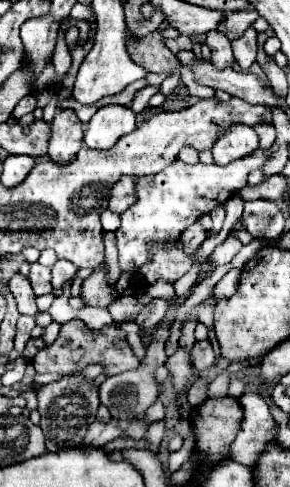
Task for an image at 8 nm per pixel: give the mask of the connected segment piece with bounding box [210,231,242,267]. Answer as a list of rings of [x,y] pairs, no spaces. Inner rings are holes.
[[[232,231],[232,233],[226,237],[226,241],[224,241],[224,243],[216,245],[216,249],[212,251],[210,259],[212,259],[214,267],[218,267],[218,265],[222,265],[222,263],[230,263],[230,261],[232,261],[232,257],[234,257],[240,249],[242,249],[242,243],[238,241],[238,237],[236,237],[236,235],[234,235],[234,231]]]

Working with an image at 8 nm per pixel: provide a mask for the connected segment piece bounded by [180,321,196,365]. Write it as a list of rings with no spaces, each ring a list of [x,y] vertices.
[[[188,321],[188,323],[184,325],[184,329],[182,329],[182,337],[180,337],[180,347],[184,347],[184,349],[188,351],[192,365],[193,360],[191,351],[192,347],[194,347],[194,343],[196,343],[196,339],[194,339],[194,327],[196,327],[196,321]]]

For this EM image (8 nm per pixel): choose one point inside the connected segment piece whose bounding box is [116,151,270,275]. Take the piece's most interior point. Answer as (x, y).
(167, 203)

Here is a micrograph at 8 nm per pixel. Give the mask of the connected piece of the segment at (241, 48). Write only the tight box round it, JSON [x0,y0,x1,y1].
[232,27,258,69]

